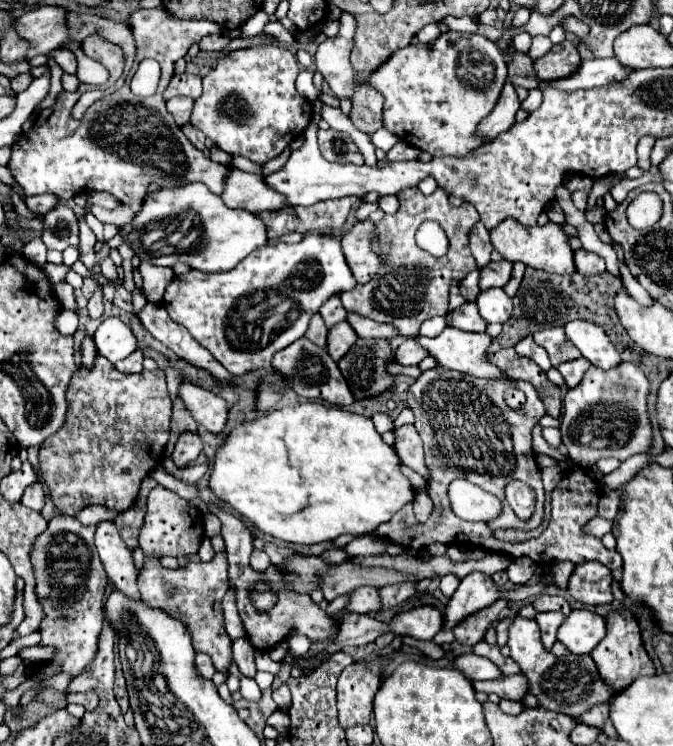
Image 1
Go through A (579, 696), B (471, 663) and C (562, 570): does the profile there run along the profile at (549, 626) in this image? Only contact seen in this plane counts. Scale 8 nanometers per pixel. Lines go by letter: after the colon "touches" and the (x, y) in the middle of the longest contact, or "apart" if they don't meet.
A: touches (540, 636)
B: apart
C: apart

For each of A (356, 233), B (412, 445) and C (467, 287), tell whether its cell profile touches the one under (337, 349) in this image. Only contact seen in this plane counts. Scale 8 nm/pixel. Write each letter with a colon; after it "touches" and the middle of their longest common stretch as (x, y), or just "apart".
A: apart
B: apart
C: apart

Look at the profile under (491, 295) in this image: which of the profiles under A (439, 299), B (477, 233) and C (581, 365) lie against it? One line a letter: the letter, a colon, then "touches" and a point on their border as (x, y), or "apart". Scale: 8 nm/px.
A: apart
B: apart
C: apart

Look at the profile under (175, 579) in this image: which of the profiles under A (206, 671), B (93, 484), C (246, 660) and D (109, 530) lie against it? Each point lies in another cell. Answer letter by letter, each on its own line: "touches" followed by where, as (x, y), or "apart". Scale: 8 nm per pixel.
A: touches (209, 658)
B: apart
C: touches (231, 652)
D: touches (138, 588)

